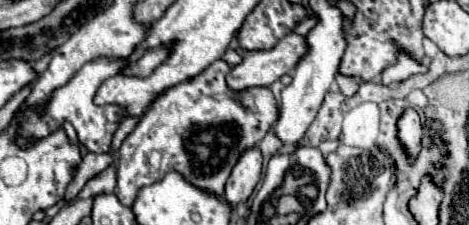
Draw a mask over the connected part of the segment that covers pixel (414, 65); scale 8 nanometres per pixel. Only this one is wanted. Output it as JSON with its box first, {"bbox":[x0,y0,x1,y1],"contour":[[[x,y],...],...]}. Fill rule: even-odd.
{"bbox":[381,49,429,85],"contour":[[[401,49],[399,51],[399,57],[397,57],[397,63],[395,65],[389,65],[381,73],[381,85],[391,85],[391,83],[397,83],[397,81],[405,81],[411,75],[425,73],[425,71],[429,71],[427,65],[423,65],[419,59],[415,59],[413,55],[409,55],[407,51]]]}

